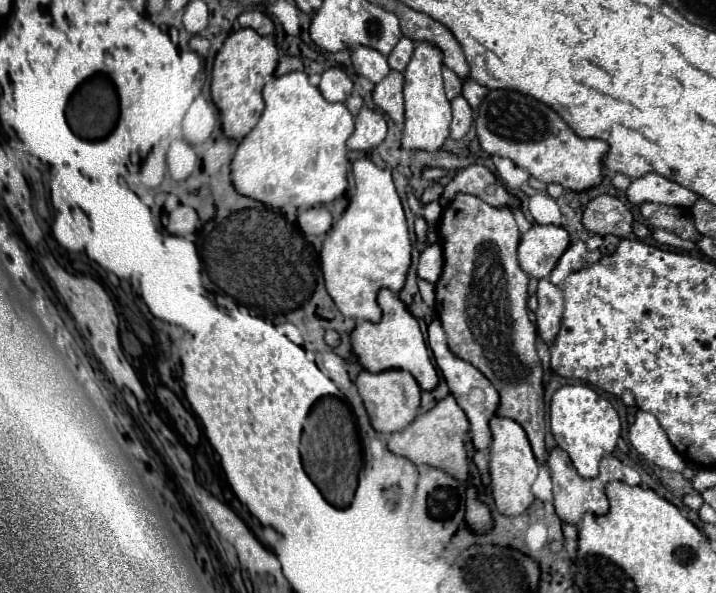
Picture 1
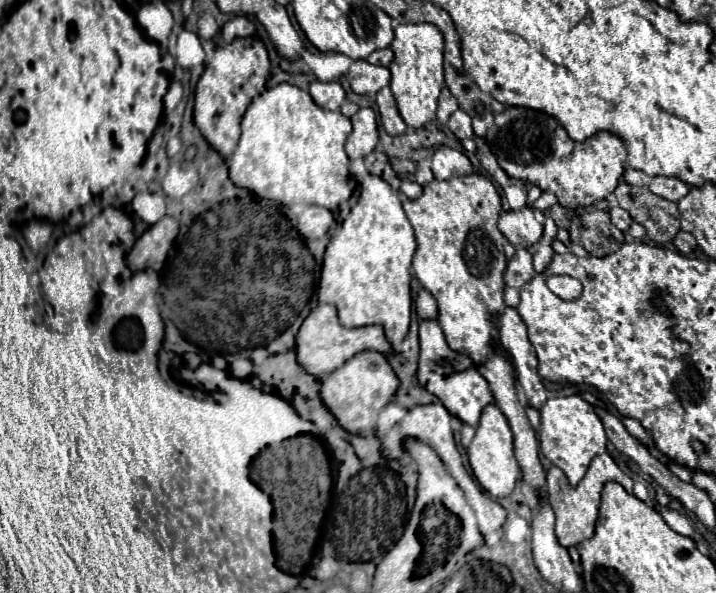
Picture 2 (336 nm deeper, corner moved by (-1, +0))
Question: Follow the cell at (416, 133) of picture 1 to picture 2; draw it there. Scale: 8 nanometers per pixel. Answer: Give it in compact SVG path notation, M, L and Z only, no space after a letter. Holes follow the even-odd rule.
M404 23L394 29L394 41L390 43L394 59L388 65L392 73L390 89L398 103L398 111L408 127L420 127L436 117L438 95L444 87L444 37L432 23Z

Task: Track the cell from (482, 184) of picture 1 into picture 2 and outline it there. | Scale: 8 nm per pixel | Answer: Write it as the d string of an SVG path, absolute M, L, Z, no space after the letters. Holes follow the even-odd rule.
M438 147L438 151L432 155L430 167L438 181L468 175L474 171L468 157L456 149L450 149L450 147Z

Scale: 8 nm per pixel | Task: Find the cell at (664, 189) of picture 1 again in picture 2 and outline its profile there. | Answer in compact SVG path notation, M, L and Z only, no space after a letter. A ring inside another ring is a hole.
M654 177L650 183L650 191L668 201L678 201L690 191L690 185L680 181L678 177Z

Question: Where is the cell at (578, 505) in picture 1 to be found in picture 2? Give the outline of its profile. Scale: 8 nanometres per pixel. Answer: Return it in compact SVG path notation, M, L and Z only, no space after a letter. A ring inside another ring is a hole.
M608 453L596 455L590 463L584 479L578 483L576 489L572 489L568 485L566 475L558 469L558 467L550 467L548 475L546 475L546 489L548 489L548 503L554 509L556 515L556 539L562 547L576 547L580 545L584 539L590 539L594 535L594 525L598 519L598 499L602 493L602 487L606 481L616 481L620 485L624 485L626 489L632 489L632 479L618 469L618 465L614 463L614 459Z

